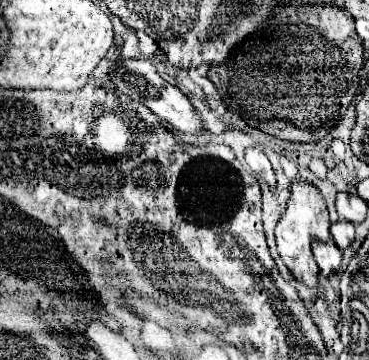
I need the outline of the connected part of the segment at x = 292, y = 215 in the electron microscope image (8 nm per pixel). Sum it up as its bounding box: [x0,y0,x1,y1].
[275,177,331,285]

